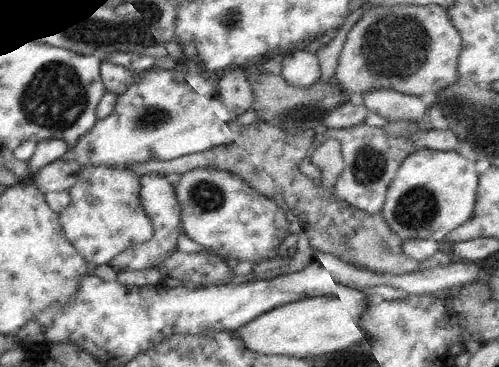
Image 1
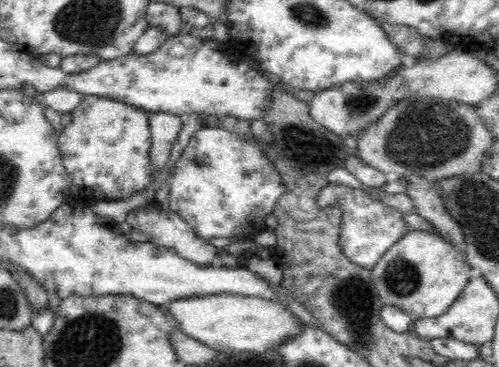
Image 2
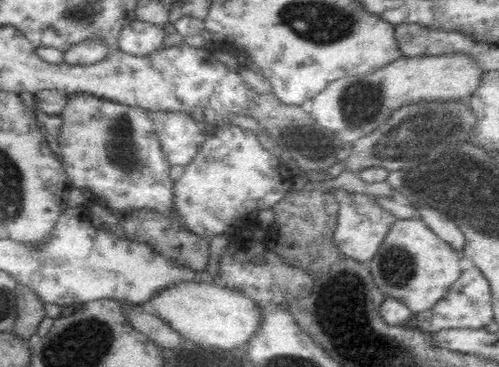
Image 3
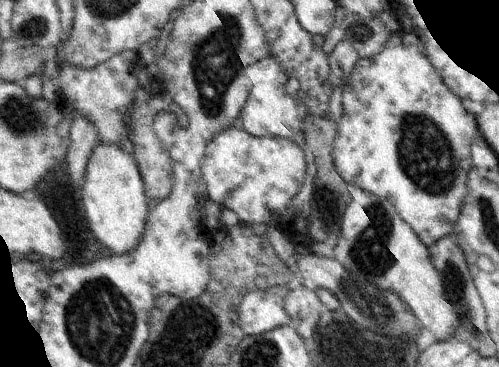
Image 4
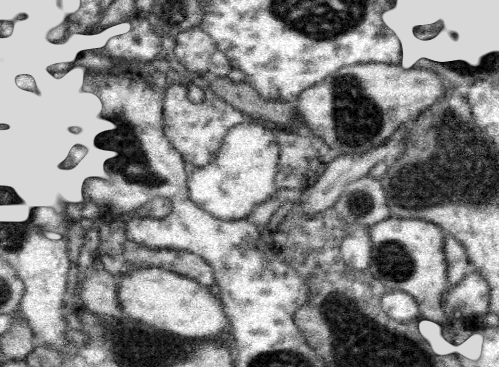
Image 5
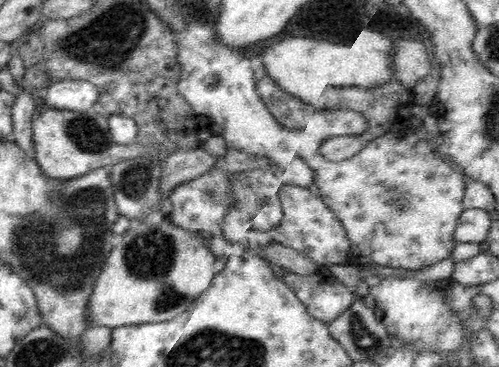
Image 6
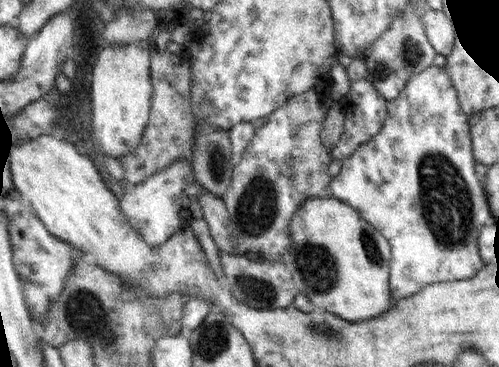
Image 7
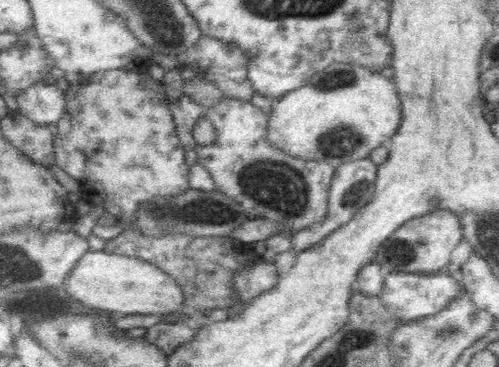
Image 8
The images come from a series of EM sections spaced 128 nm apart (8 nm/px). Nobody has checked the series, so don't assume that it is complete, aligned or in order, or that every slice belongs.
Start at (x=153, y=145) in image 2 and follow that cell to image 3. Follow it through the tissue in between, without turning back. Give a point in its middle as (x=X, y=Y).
(x=181, y=138)

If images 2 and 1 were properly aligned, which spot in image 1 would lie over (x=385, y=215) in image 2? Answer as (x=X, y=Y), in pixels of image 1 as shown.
(x=374, y=149)

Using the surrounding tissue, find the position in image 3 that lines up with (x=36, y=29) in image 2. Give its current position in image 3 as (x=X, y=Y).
(x=37, y=23)

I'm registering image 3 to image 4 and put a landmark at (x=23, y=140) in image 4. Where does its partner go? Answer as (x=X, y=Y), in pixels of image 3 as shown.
(x=92, y=360)

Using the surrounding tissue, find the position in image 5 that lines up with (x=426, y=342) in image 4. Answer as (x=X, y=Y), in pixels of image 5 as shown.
(x=460, y=111)

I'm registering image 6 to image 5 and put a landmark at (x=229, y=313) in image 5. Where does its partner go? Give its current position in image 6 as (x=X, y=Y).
(x=245, y=62)

